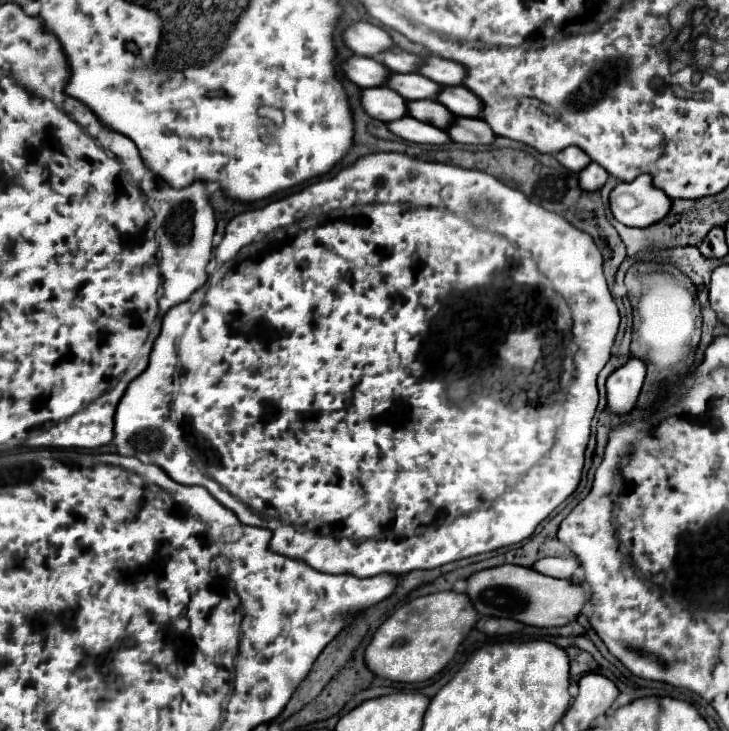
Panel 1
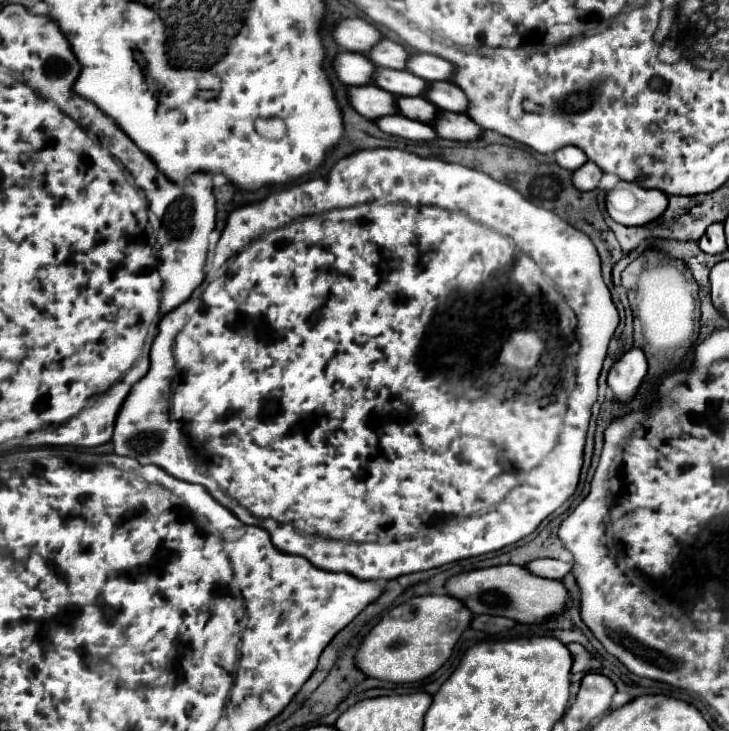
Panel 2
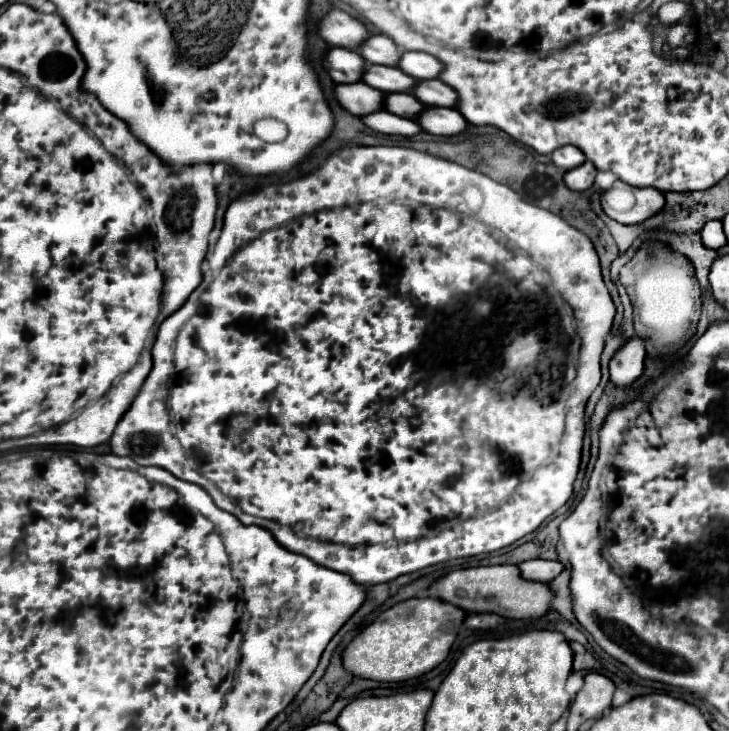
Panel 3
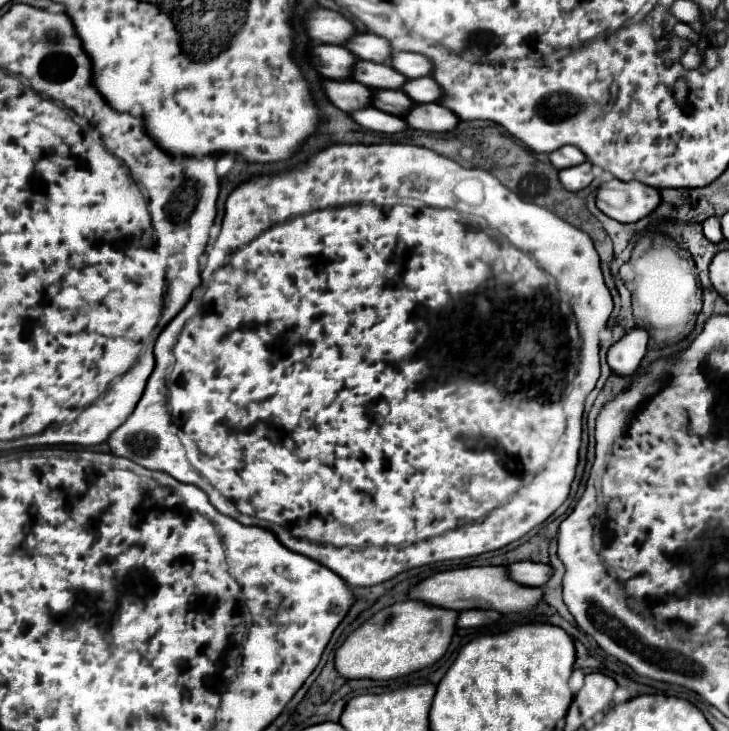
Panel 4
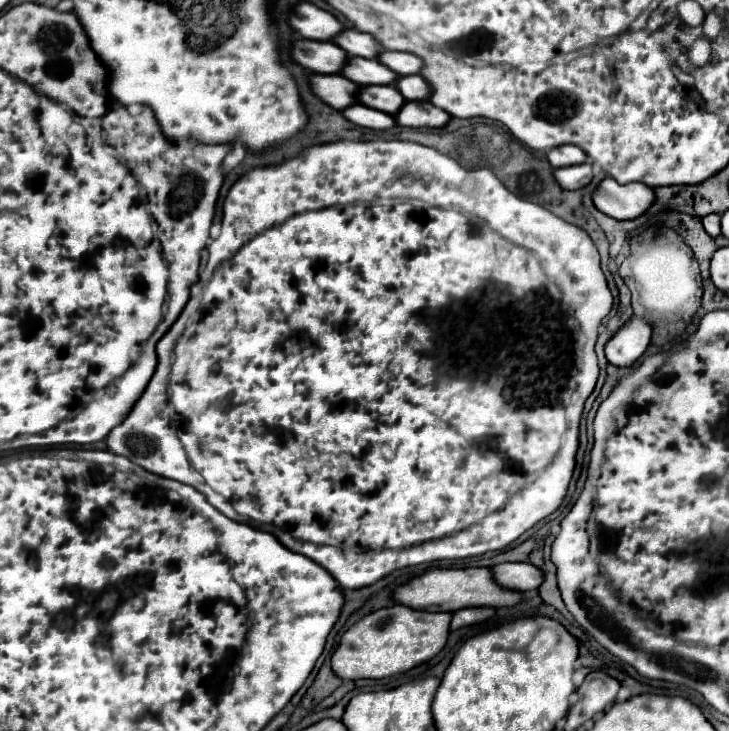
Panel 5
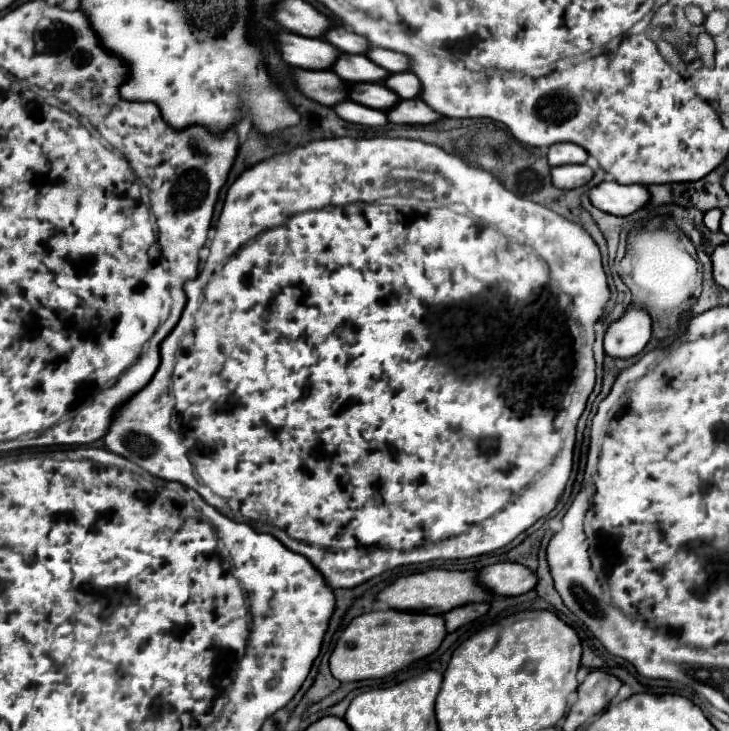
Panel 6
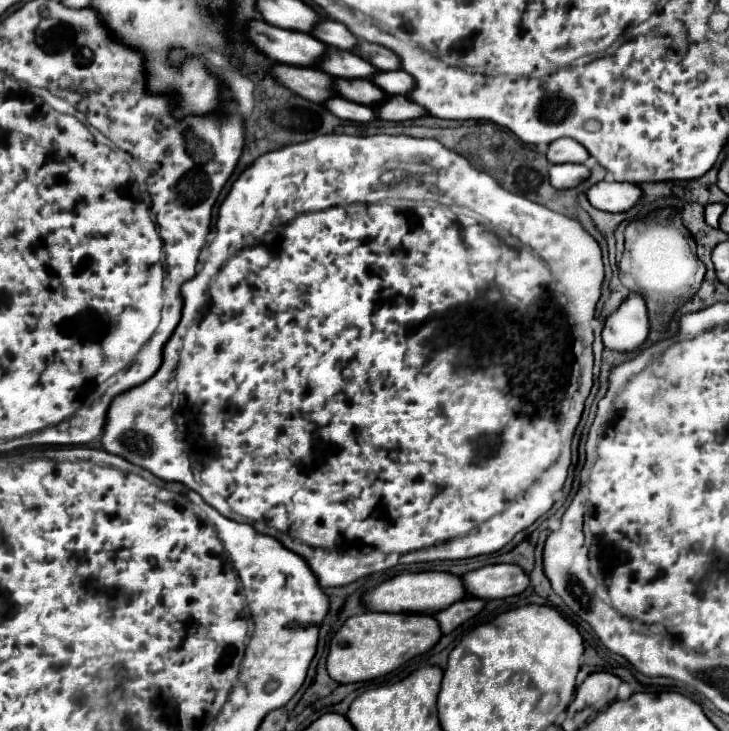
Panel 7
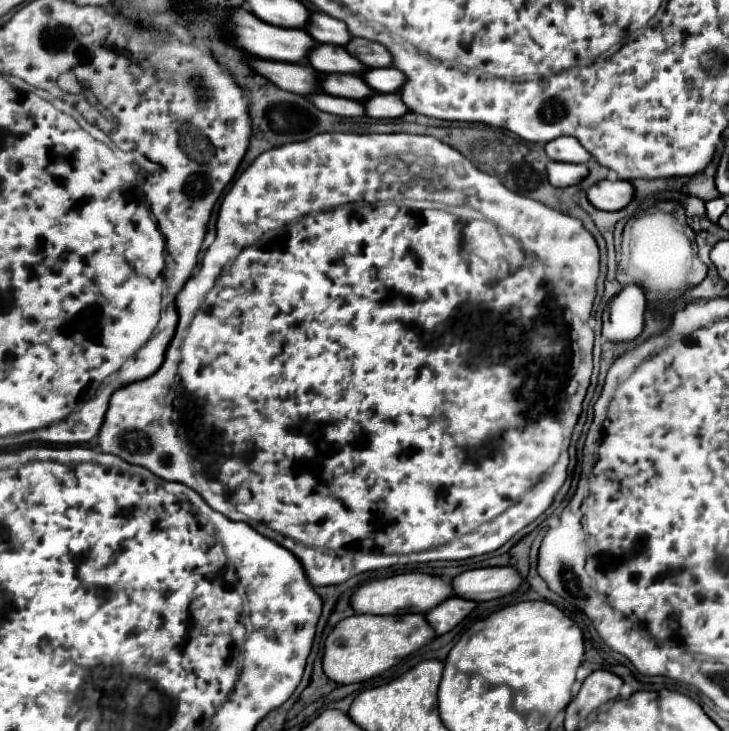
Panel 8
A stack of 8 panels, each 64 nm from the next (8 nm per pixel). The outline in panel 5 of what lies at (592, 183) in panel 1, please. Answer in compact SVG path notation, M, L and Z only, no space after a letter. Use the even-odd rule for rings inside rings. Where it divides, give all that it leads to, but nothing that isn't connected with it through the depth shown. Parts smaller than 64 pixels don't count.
M578 164L578 166L564 166L554 170L554 178L564 190L578 190L590 184L592 180L592 166L590 164Z

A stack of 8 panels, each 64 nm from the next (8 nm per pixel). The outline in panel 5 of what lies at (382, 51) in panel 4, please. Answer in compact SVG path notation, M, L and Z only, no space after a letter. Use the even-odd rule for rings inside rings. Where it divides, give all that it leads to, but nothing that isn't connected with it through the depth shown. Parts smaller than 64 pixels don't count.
M342 30L334 38L334 44L338 44L348 56L376 58L380 52L380 46L372 36L368 36L364 32L356 32L356 30Z

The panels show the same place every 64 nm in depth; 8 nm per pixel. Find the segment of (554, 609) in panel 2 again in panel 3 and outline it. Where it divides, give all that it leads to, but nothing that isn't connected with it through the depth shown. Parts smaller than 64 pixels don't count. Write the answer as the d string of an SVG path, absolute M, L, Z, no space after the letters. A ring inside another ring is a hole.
M526 560L516 566L480 566L454 570L438 578L430 588L442 602L456 604L464 612L494 612L504 618L536 618L542 616L552 602L548 582L562 572L562 564L554 560Z

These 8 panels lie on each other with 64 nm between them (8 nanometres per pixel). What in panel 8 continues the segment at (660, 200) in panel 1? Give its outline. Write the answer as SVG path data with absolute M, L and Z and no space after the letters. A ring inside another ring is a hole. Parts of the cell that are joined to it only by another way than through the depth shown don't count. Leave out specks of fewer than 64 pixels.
M600 180L588 188L588 200L598 210L620 210L624 208L634 194L634 188L626 180Z

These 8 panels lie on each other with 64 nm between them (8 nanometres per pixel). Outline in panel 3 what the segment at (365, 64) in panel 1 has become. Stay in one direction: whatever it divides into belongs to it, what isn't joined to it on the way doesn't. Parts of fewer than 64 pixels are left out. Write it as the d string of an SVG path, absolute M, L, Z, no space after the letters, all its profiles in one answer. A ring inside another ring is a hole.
M336 46L326 52L326 72L338 84L360 82L360 76L364 72L364 60L356 50Z

